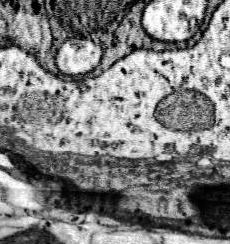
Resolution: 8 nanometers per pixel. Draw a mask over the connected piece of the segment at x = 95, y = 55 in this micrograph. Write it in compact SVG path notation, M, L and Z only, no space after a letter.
M85 37L67 39L57 51L57 67L63 75L77 77L93 71L101 61L103 49Z

